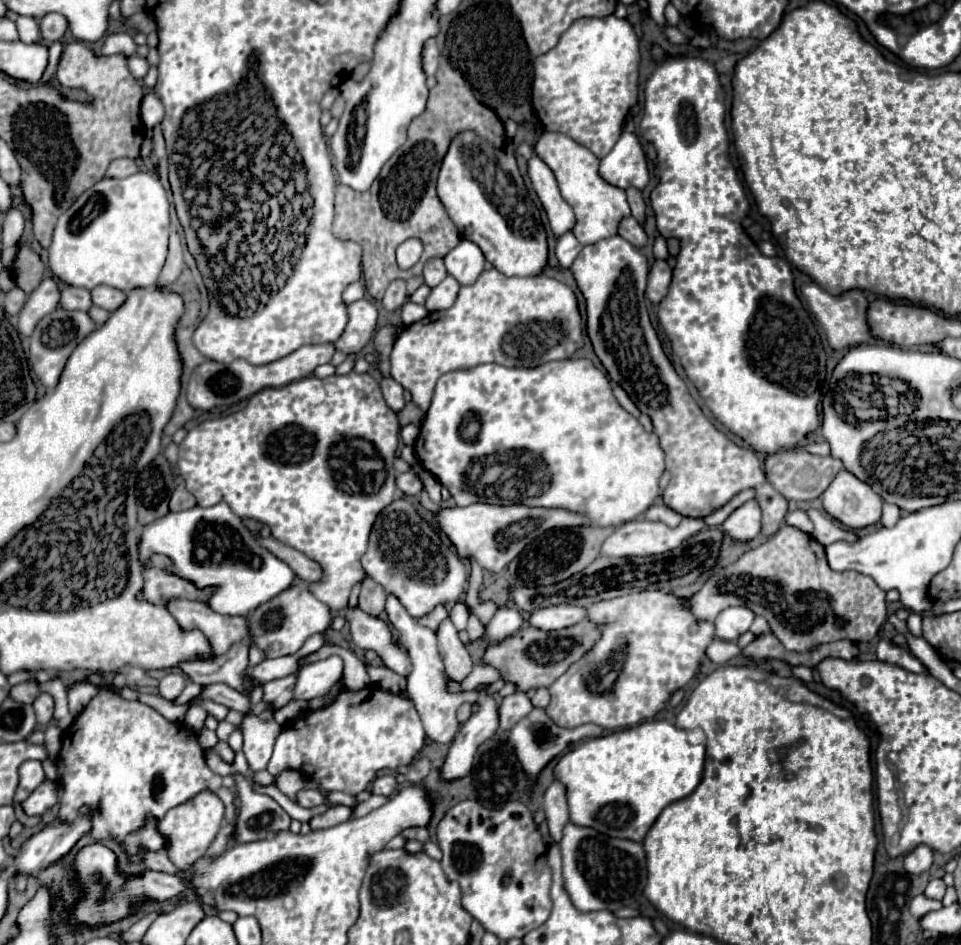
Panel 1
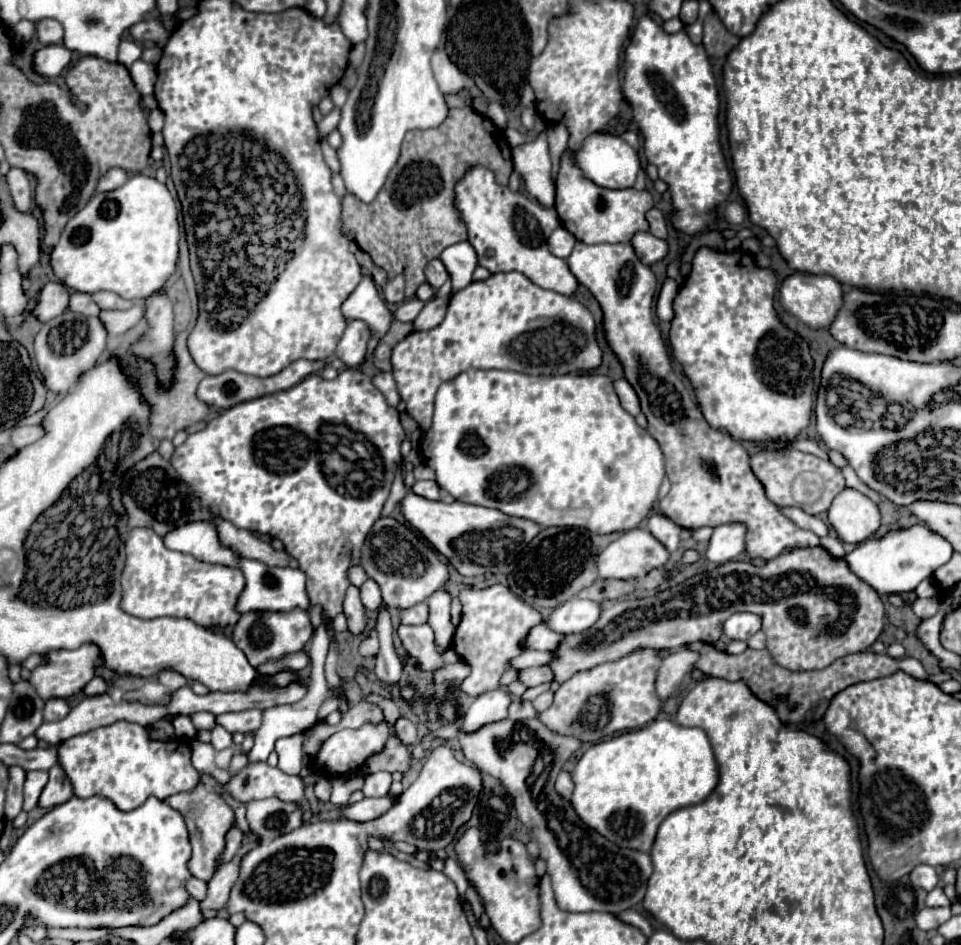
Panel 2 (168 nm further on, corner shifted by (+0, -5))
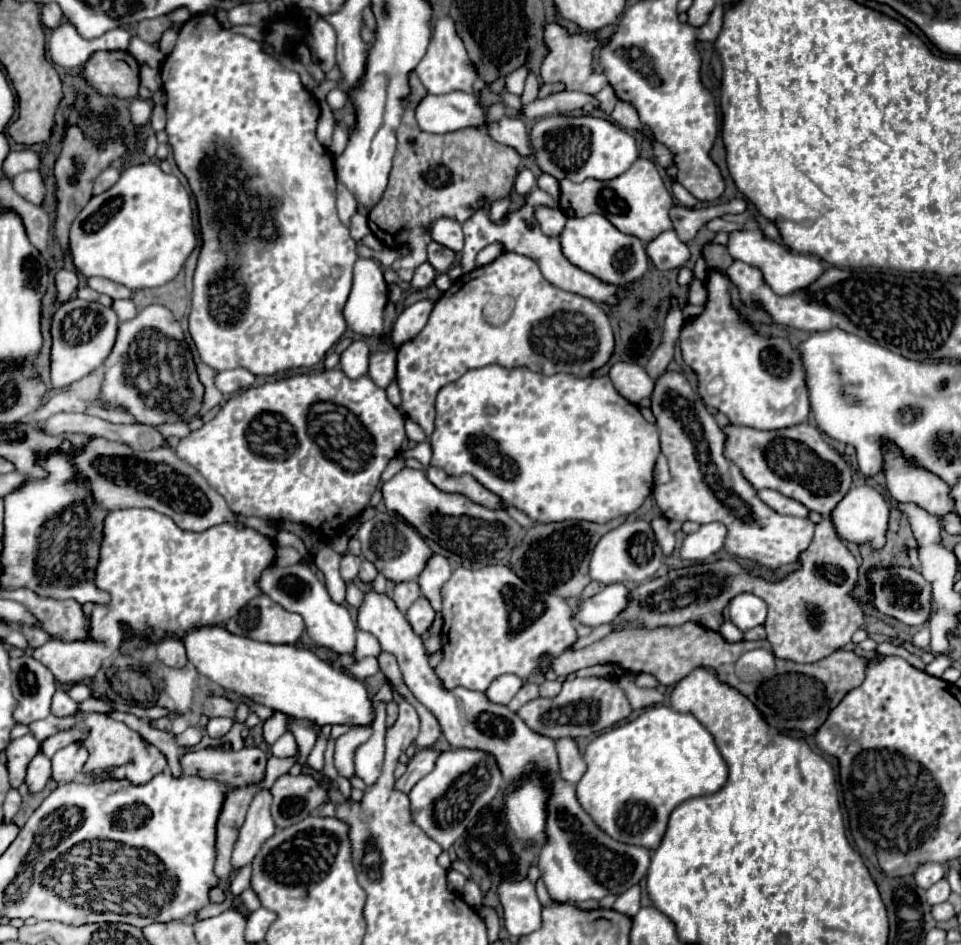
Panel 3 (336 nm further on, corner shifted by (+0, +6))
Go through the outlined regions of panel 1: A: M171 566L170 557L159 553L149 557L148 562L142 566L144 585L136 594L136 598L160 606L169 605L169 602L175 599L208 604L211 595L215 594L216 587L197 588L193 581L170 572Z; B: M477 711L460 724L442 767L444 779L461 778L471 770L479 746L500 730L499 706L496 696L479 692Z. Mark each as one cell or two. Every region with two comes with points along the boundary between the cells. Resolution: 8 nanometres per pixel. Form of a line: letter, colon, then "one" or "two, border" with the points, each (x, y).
A: one
B: one

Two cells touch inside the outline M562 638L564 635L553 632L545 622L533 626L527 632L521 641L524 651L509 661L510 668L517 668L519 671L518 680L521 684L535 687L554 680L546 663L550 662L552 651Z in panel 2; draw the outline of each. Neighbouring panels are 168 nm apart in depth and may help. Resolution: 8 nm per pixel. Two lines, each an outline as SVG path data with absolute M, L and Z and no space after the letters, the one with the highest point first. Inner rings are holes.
M545 622L533 626L521 641L524 651L509 661L510 668L519 670L549 663L552 651L562 638L564 635L553 632Z
M546 664L540 667L519 669L518 671L518 680L525 687L535 687L538 684L551 683L554 680L553 673L550 673L549 667Z

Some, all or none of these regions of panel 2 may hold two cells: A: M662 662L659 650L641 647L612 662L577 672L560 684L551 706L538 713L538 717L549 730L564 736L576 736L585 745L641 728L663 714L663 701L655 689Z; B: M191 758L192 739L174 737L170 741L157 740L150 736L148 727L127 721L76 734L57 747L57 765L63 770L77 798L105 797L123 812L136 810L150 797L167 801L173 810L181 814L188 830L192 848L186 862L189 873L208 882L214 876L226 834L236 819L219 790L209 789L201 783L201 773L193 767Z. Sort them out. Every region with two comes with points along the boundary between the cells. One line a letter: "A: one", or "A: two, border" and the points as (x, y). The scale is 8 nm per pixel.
A: one
B: two, border (200, 784), (188, 791), (175, 793), (167, 801)

